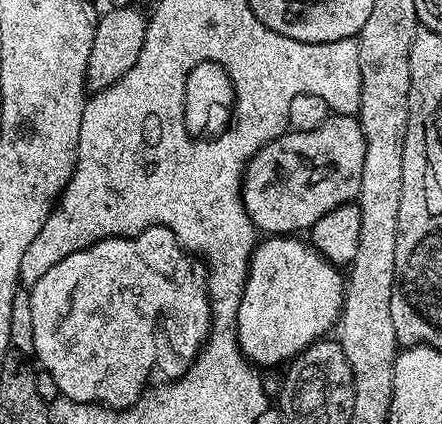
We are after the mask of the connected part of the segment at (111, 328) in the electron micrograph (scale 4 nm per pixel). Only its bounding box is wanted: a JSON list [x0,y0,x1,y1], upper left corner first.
[30,237,210,399]

